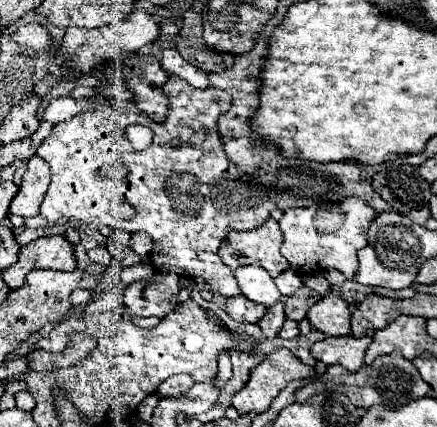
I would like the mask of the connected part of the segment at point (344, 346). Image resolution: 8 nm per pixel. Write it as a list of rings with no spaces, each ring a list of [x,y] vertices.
[[[373,330],[363,338],[355,338],[351,334],[337,338],[327,336],[325,340],[319,340],[311,346],[311,354],[327,366],[341,364],[349,372],[357,372],[363,366],[363,356],[371,340],[373,340]]]

